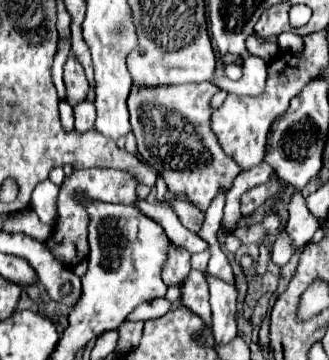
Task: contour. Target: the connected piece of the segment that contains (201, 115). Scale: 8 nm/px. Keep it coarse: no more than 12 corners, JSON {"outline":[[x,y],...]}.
{"outline":[[212,82],[132,86],[138,152],[202,212],[234,178]]}

